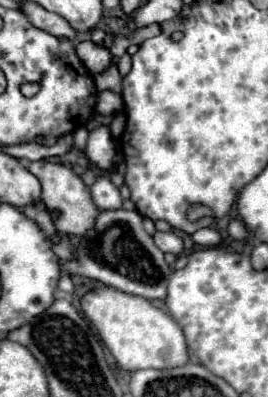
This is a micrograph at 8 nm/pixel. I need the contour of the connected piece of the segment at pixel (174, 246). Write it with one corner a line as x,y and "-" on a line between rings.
157,230
153,234
153,242
163,252
173,252
173,254
181,254
183,252
183,240
179,236
175,236
173,232
159,232

